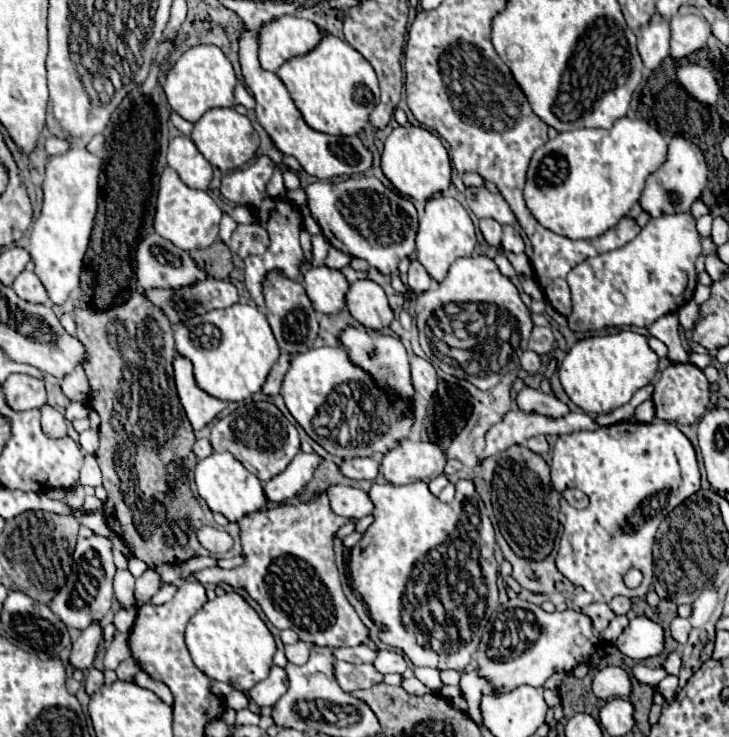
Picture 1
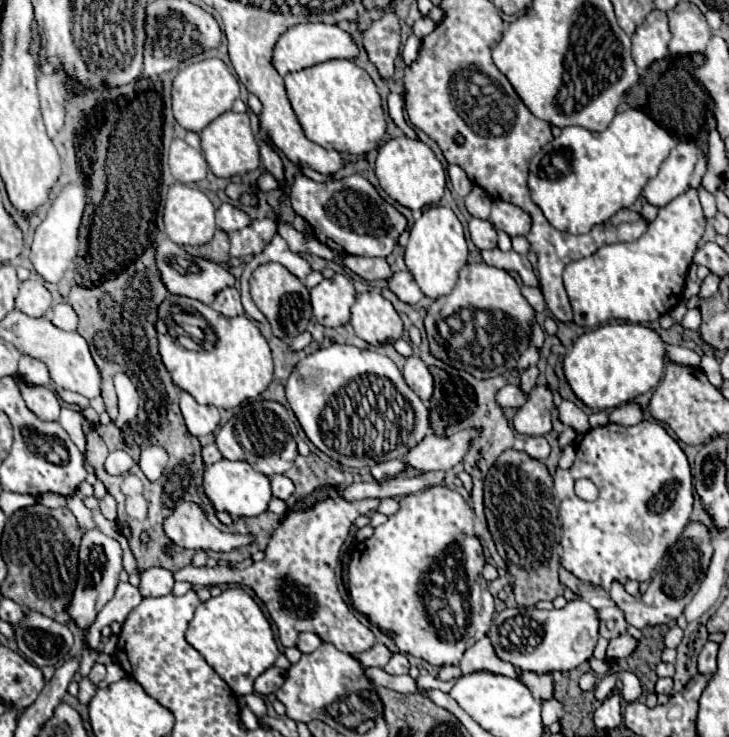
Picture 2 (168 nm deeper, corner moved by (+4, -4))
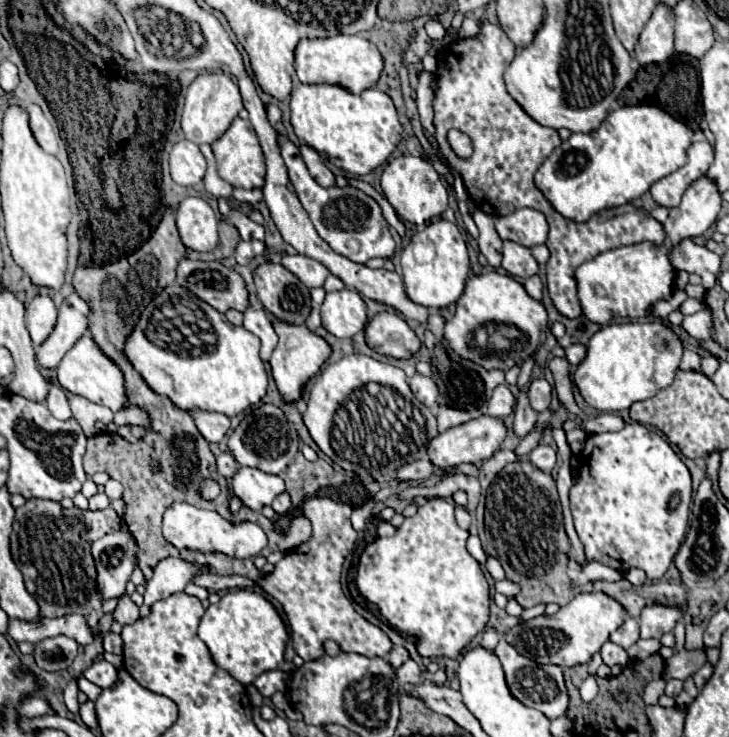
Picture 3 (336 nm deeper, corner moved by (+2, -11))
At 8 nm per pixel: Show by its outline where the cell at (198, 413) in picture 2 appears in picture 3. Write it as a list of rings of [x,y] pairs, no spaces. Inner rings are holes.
[[[193,409],[191,417],[199,429],[199,433],[209,441],[209,443],[219,443],[225,433],[229,431],[229,419],[221,413],[215,411],[203,411],[203,409]]]

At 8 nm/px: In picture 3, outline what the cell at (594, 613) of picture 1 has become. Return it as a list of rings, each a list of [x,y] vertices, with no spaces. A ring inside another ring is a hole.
[[[625,617],[623,625],[611,633],[611,641],[621,645],[623,649],[629,649],[633,643],[639,641],[639,623],[633,617]]]

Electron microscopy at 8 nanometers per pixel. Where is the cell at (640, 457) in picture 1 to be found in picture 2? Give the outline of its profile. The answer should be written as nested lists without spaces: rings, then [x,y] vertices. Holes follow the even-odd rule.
[[[641,420],[635,426],[607,424],[591,428],[577,446],[577,458],[571,470],[557,468],[557,500],[559,500],[559,522],[561,522],[561,566],[573,572],[577,578],[597,584],[605,590],[611,588],[613,580],[625,582],[633,578],[647,582],[667,550],[677,542],[683,528],[689,522],[693,508],[693,478],[689,462],[679,444],[665,432],[657,422]],[[577,478],[589,478],[597,488],[599,496],[595,502],[585,502],[575,496],[573,484]]]

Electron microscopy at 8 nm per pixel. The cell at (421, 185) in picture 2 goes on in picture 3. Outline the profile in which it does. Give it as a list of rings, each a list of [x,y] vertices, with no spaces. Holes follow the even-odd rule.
[[[401,155],[389,161],[381,175],[381,187],[383,187],[387,201],[397,211],[397,215],[415,225],[423,225],[429,219],[441,215],[449,203],[447,187],[439,179],[437,171],[425,159],[413,157],[413,155]]]

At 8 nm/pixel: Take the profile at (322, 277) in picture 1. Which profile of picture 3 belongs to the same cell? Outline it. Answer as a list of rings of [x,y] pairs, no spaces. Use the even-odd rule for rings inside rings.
[[[345,287],[325,295],[321,303],[321,321],[335,337],[353,337],[367,325],[367,307],[357,291]]]

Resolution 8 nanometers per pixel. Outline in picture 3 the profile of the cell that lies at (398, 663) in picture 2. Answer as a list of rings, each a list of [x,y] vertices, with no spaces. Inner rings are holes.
[[[407,659],[403,667],[395,669],[395,673],[397,673],[399,683],[421,683],[421,671],[413,659]]]

